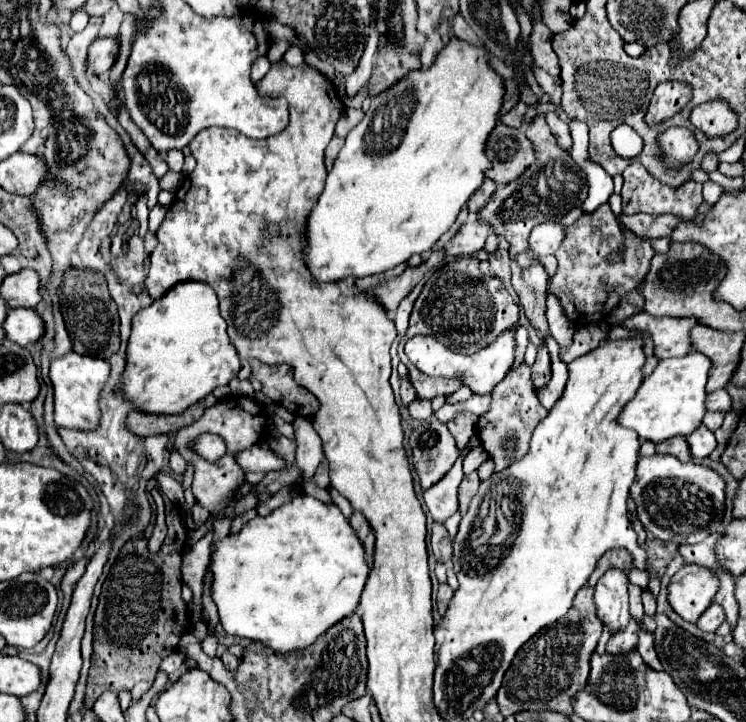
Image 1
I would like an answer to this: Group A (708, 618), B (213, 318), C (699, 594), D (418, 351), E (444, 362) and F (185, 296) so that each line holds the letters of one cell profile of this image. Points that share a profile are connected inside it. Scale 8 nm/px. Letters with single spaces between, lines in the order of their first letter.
A
B F
C
D E

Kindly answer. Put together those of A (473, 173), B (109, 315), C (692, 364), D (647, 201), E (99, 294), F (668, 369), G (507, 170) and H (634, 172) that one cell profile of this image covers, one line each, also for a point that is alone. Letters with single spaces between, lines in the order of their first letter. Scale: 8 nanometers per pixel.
A
B E
C F
D H
G

